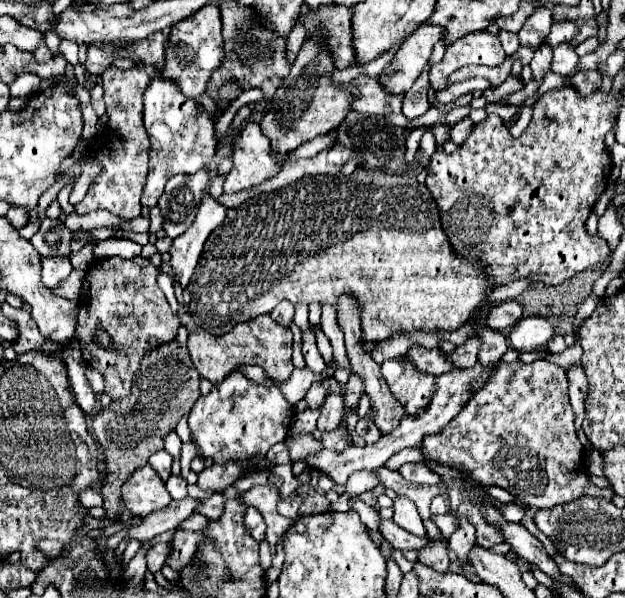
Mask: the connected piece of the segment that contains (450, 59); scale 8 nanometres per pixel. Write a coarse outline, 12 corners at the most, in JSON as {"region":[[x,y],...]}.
{"region":[[470,33],[448,46],[430,69],[430,85],[448,89],[464,65],[500,65],[506,53],[496,35]]}

